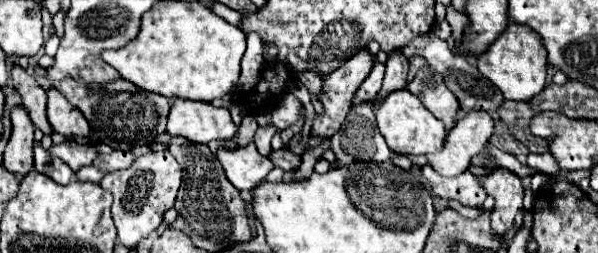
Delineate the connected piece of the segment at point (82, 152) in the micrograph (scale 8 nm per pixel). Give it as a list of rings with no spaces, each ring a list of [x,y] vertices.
[[[65,140],[61,144],[53,144],[47,152],[49,156],[59,156],[71,170],[79,170],[81,166],[87,166],[97,158],[97,152],[91,146],[77,140]]]

